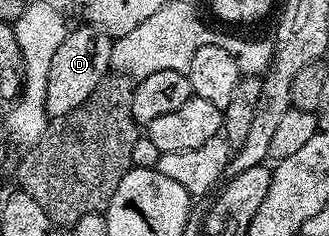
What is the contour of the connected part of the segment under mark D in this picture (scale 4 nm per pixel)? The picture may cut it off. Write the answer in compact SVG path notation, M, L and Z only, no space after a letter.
M81 23L78 29L70 28L60 43L51 61L47 78L46 111L53 119L66 117L75 107L82 105L95 91L95 87L110 72L111 47L114 38L88 23Z

